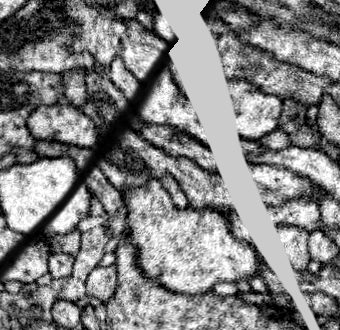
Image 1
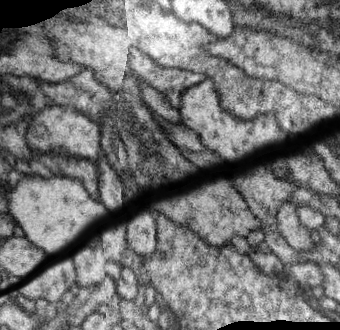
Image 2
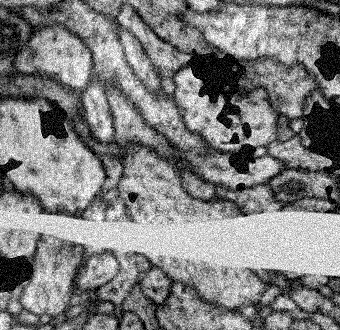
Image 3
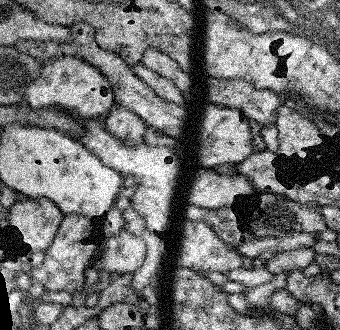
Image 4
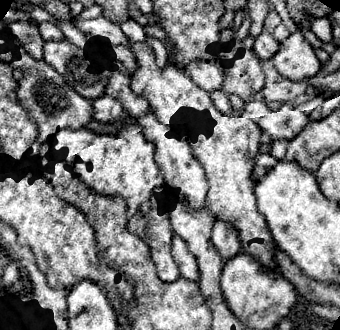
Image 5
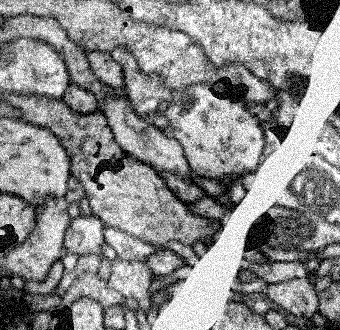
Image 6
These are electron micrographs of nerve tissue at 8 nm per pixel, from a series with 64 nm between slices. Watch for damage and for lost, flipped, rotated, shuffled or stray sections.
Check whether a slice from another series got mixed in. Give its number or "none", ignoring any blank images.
none

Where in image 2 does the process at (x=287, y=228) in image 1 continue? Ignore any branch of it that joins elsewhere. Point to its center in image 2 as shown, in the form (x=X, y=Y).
(x=289, y=225)

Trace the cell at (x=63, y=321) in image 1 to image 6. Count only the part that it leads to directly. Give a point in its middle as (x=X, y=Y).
(x=85, y=318)

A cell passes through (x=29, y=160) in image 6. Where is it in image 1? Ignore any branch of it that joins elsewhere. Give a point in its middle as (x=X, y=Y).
(x=42, y=199)

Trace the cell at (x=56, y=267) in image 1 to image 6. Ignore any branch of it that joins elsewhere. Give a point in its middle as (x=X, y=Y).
(x=84, y=237)

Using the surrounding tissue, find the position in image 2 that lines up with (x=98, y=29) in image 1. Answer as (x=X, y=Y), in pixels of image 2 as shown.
(x=115, y=51)

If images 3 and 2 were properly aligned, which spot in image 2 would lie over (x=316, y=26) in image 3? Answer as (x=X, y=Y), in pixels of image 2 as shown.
(x=326, y=58)

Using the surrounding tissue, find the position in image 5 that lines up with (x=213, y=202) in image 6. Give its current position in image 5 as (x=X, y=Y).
(x=134, y=112)

